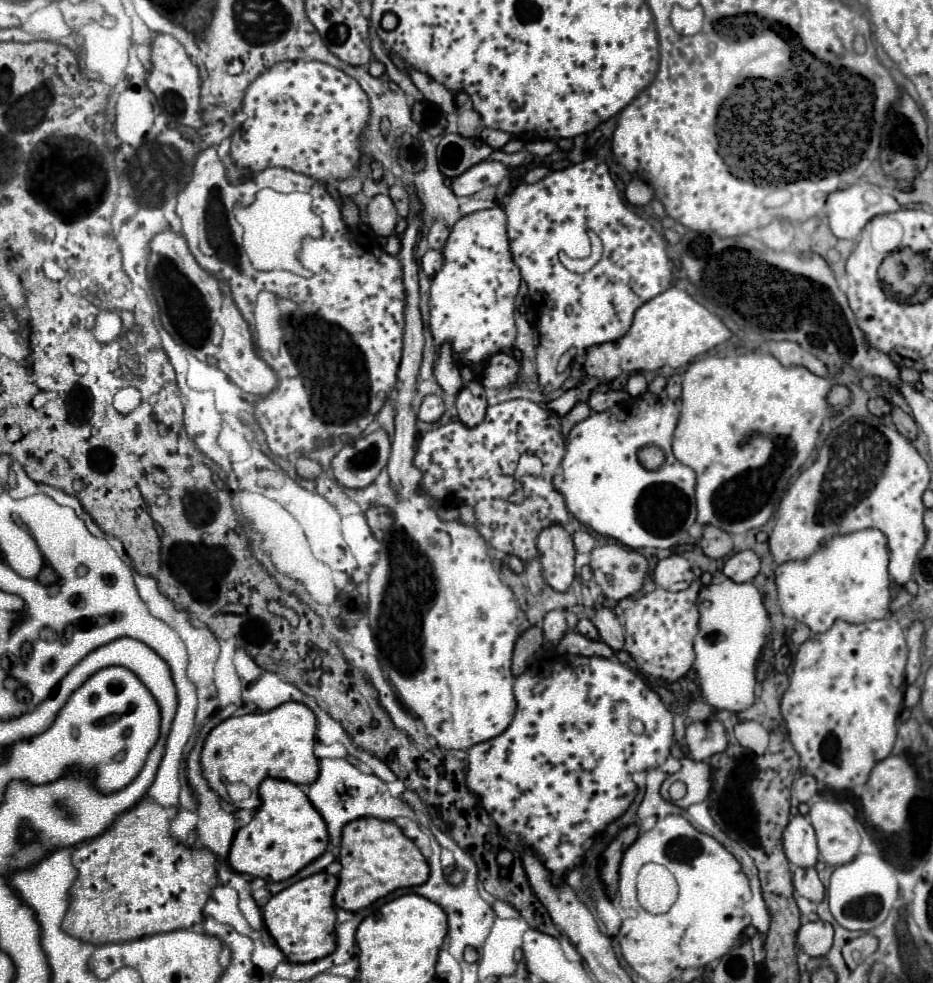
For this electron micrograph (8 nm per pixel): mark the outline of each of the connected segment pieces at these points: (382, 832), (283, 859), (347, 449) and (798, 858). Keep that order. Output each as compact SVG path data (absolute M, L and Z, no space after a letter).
M374 817L356 819L344 827L338 861L342 869L338 873L334 905L346 911L364 909L394 889L422 885L430 875L430 867L414 841L392 821L380 821Z
M268 777L262 781L258 795L260 807L252 821L236 831L228 853L228 865L234 873L246 873L264 881L284 881L326 851L326 823L296 783Z
M378 427L372 433L344 445L332 459L332 471L338 485L348 489L360 489L370 485L390 455L390 439L386 429Z
M794 815L782 833L782 845L788 861L796 867L814 867L818 859L816 835L804 815Z

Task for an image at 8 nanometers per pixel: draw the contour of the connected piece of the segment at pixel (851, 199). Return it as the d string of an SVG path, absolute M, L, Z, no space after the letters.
M854 183L848 189L834 191L832 195L828 195L828 201L826 201L828 225L830 225L832 233L840 239L856 239L872 217L882 215L882 213L892 213L898 209L900 209L900 205L896 203L896 199L888 191L884 191L882 187L872 185L872 183Z

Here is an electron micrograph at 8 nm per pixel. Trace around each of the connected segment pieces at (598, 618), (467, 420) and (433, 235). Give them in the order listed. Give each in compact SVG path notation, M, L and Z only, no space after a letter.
M594 607L592 611L592 623L596 625L600 639L610 645L614 651L620 651L624 647L624 627L616 613L608 607Z
M466 383L458 393L458 401L456 401L458 419L466 427L476 427L484 419L486 407L488 401L486 401L484 387L480 383Z
M436 219L434 223L432 223L432 227L430 227L430 233L428 233L428 243L430 243L430 247L432 249L442 249L444 247L444 243L446 243L446 239L448 239L448 227L440 221L440 219Z

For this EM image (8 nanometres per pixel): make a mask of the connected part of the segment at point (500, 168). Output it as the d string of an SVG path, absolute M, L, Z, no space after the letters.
M482 161L476 167L470 167L464 175L452 181L452 191L458 197L470 197L482 191L488 185L498 185L508 175L508 169L498 161Z

